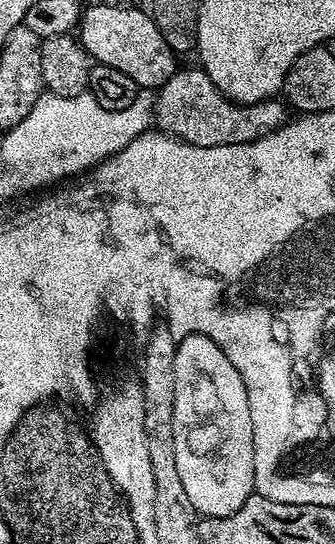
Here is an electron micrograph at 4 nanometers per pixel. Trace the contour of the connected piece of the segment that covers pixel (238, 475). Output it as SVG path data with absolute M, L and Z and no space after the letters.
M184 334L178 339L173 376L176 377L176 396L173 398L173 447L176 453L177 473L185 484L193 508L199 516L224 518L245 500L252 497L253 480L253 416L249 412L249 396L241 380L241 372L233 368L229 356L204 334Z

